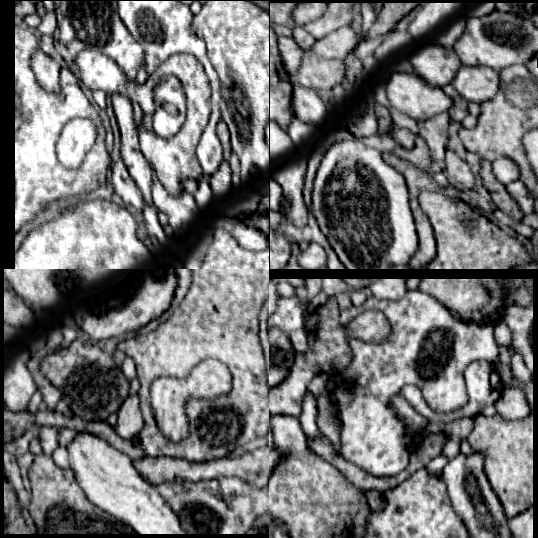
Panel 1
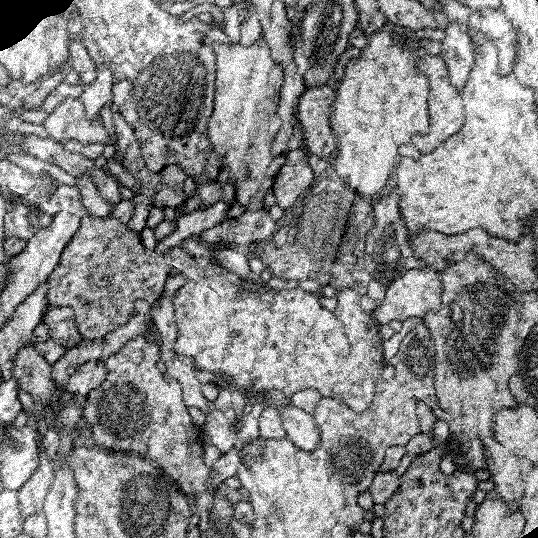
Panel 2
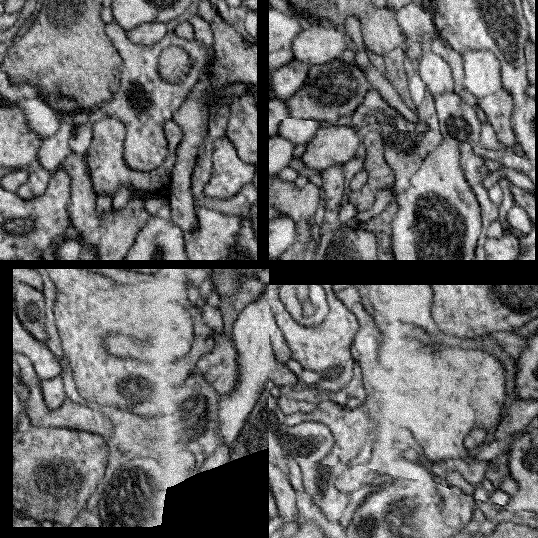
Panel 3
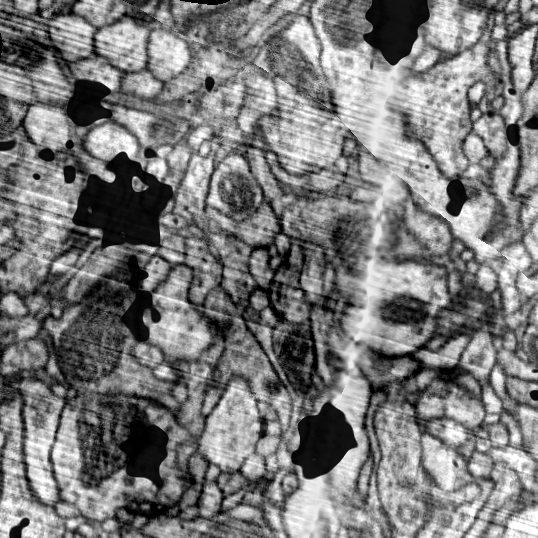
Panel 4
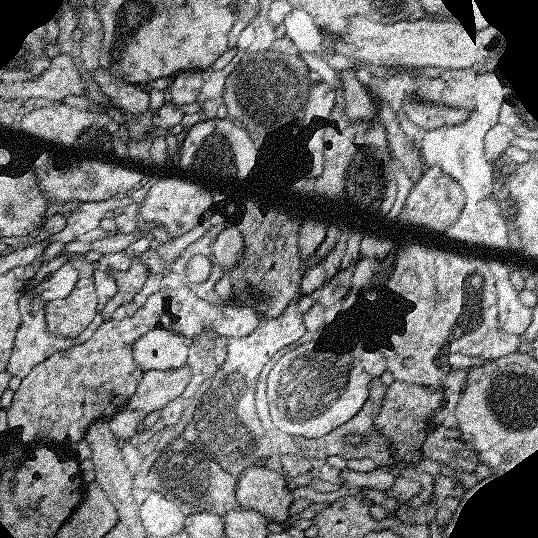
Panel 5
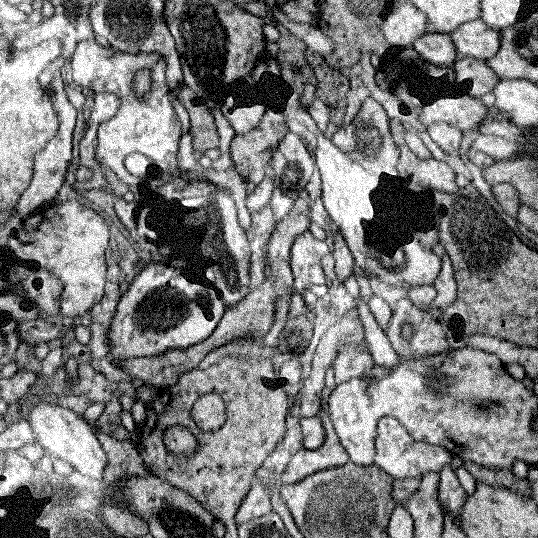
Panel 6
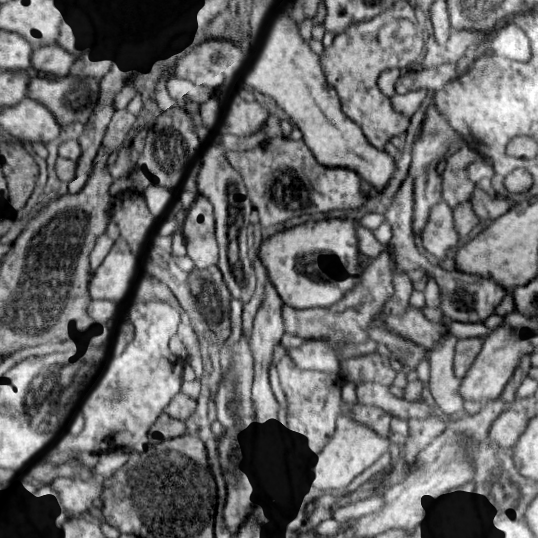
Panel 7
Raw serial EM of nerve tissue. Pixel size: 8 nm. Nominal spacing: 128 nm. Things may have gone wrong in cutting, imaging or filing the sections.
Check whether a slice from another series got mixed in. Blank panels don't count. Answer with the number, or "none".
2

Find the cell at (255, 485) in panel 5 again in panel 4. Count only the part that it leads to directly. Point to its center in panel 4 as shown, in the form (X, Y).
(112, 144)

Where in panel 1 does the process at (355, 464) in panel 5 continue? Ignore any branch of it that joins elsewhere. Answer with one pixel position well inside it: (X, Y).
(421, 156)

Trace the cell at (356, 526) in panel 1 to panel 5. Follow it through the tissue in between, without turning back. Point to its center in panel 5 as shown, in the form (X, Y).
(432, 204)

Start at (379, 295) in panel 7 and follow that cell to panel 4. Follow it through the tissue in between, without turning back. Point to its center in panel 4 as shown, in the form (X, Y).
(384, 371)

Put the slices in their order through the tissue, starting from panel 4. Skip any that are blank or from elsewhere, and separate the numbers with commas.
4, 7, 6, 3, 1, 5

